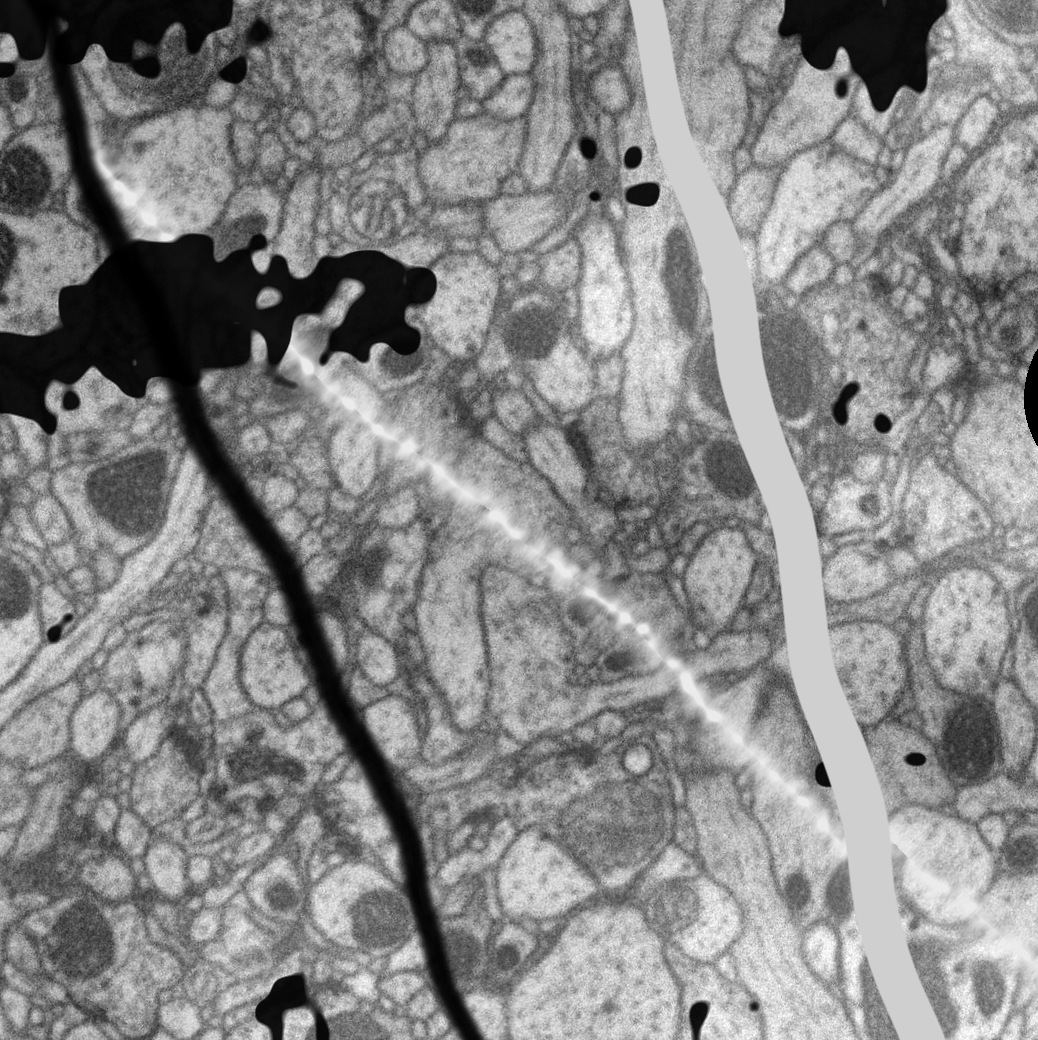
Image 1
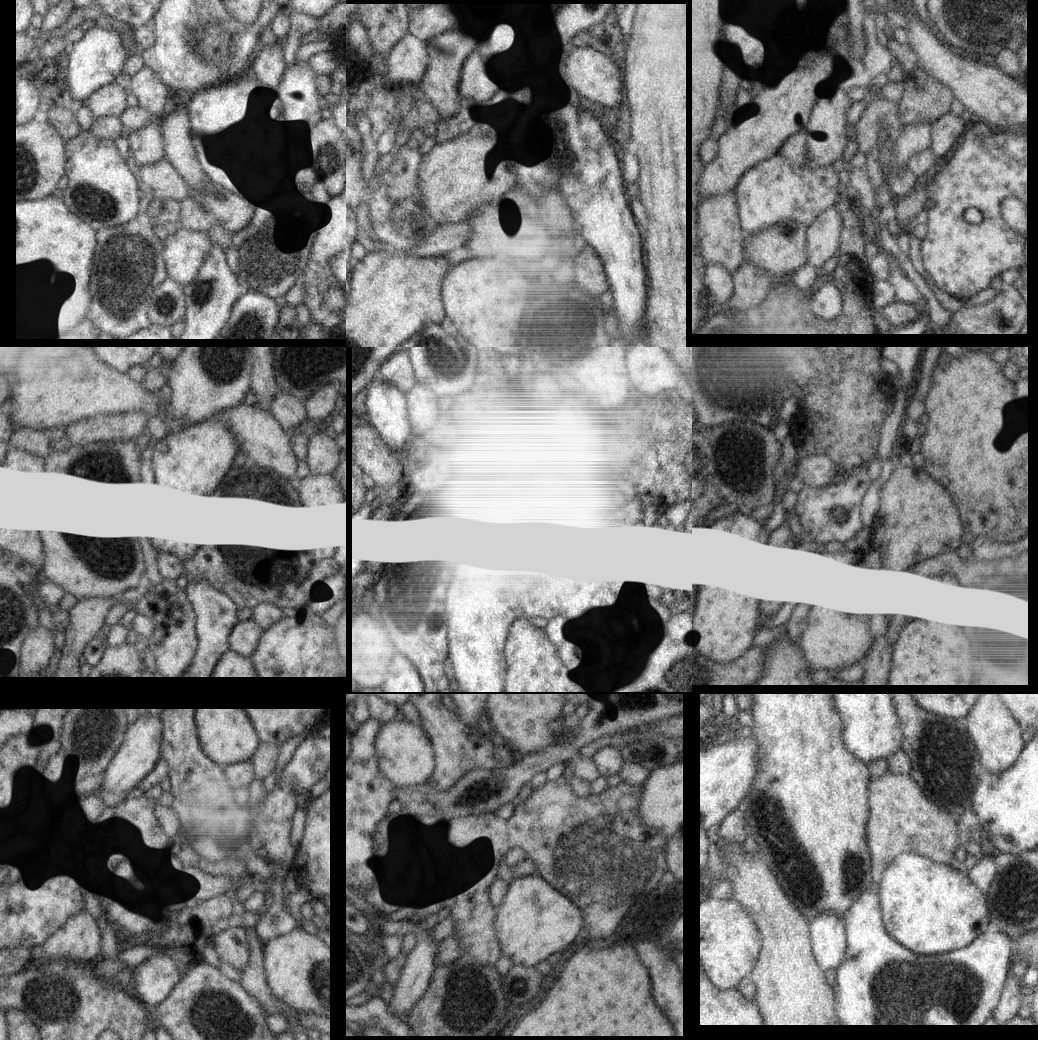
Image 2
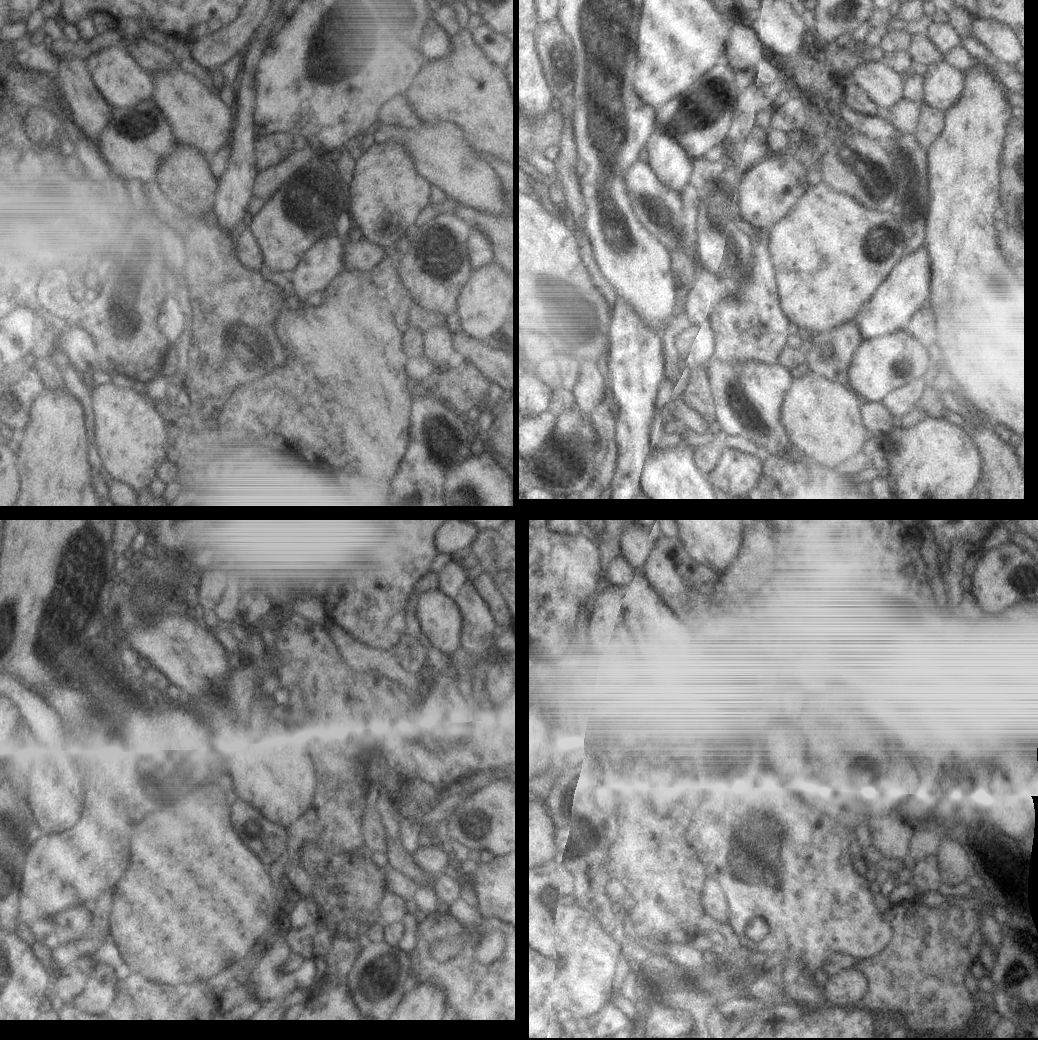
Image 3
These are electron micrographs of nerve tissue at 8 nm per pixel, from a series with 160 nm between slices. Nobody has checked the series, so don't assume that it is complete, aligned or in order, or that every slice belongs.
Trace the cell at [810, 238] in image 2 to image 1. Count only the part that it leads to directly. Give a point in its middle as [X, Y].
[921, 171]

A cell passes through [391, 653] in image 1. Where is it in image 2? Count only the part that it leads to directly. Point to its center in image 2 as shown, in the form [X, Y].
[403, 686]

